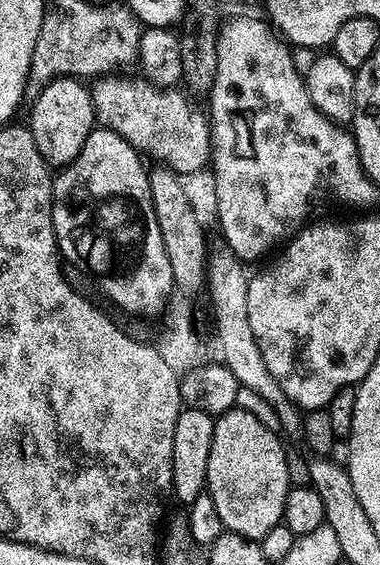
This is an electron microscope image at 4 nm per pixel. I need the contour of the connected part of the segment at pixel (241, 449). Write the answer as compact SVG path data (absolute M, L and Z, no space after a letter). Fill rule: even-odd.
M235 407L227 413L217 414L212 431L212 451L208 451L206 489L212 503L216 503L216 511L223 526L231 533L261 542L262 537L268 535L268 531L272 531L272 527L282 524L284 499L291 488L283 438L277 432L264 427L256 416L246 410Z

